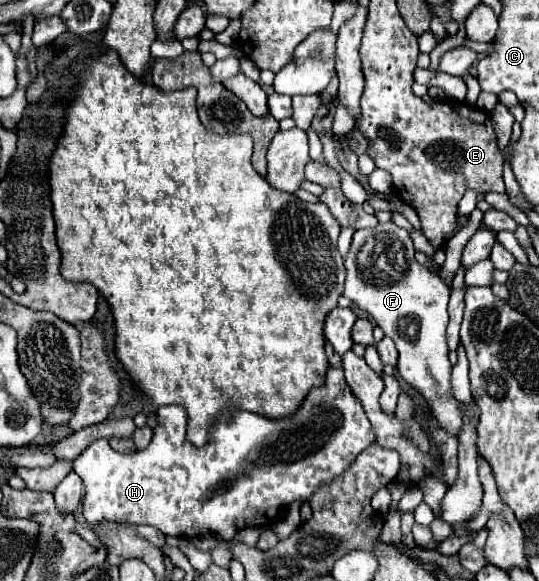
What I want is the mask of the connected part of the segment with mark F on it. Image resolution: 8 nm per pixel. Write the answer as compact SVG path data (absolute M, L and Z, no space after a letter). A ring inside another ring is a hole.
M392 222L356 230L344 266L344 296L352 300L360 310L368 312L374 318L376 326L380 326L384 334L396 342L396 350L400 354L400 376L424 396L438 426L452 436L458 436L464 420L460 402L454 398L450 384L452 364L448 362L446 346L446 306L450 290L446 284L438 274L416 262L410 234Z

